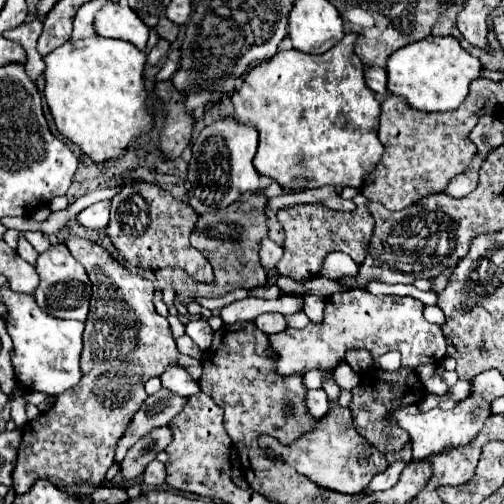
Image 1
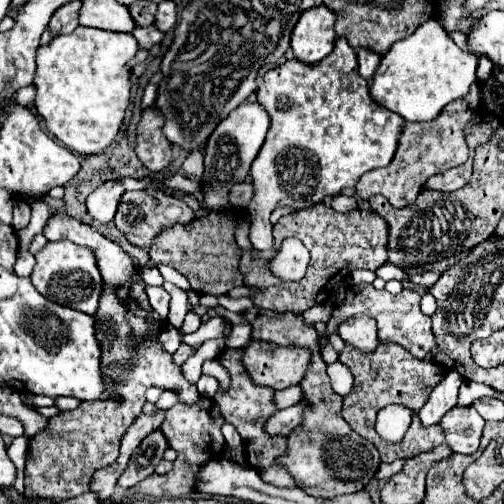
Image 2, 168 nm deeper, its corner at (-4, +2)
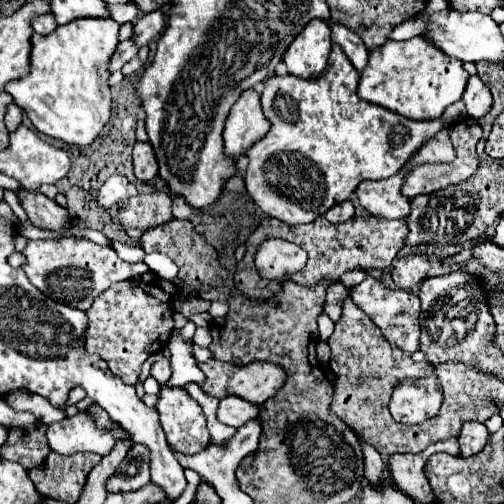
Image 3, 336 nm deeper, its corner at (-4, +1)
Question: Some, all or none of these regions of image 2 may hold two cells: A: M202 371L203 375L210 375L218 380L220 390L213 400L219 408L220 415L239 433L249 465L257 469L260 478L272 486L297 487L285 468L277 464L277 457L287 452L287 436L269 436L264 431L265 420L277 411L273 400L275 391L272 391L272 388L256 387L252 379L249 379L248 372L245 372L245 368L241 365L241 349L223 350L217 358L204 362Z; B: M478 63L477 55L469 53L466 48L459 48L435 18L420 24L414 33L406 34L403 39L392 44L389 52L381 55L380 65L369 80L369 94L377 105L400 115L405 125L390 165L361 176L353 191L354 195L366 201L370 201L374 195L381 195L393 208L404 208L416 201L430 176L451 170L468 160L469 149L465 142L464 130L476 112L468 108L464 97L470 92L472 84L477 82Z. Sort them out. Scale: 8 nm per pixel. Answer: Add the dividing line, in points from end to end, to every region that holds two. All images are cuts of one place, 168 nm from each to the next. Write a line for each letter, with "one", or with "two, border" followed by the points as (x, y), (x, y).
A: two, border (217, 358), (230, 377), (227, 388), (220, 390)
B: two, border (463, 98), (451, 101), (433, 119), (405, 121)

